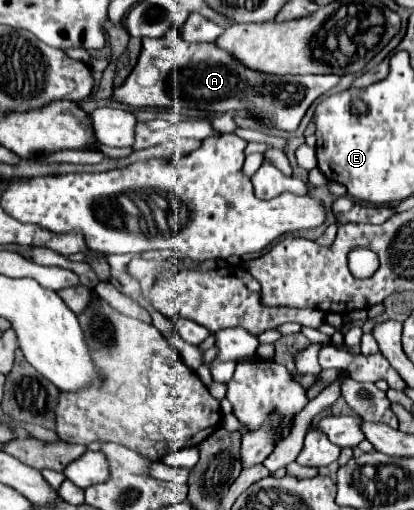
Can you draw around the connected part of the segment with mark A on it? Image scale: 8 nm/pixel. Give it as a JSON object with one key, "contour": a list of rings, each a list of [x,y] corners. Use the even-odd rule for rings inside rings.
{"contour":[[[170,29],[166,37],[160,39],[144,39],[142,41],[142,53],[140,59],[126,79],[122,87],[116,87],[112,97],[116,101],[122,101],[130,107],[166,107],[172,111],[178,109],[204,109],[214,113],[228,113],[238,109],[252,109],[256,117],[268,121],[274,127],[280,127],[284,131],[294,131],[306,109],[312,105],[314,99],[318,99],[322,93],[330,91],[334,85],[338,85],[340,75],[262,75],[256,71],[250,71],[242,67],[238,61],[234,61],[226,51],[218,49],[214,43],[186,43],[180,37],[180,29]]]}

